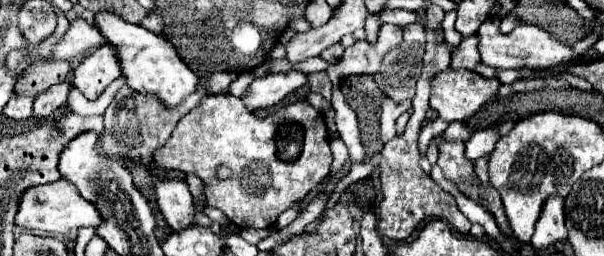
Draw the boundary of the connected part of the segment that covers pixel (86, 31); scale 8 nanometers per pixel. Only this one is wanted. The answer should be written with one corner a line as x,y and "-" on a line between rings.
75,18
71,22
67,34
63,36
63,40
55,44
49,60
73,60
75,56
81,56
85,52
89,54
105,44
107,44
105,38
99,36
99,30
95,30
93,22

